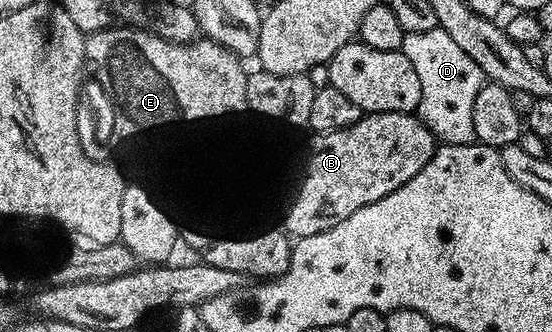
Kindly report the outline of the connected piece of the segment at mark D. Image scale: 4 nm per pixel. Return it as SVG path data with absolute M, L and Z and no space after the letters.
M440 27L423 33L406 34L402 42L402 50L408 61L412 61L412 69L416 69L416 77L420 77L420 105L416 112L419 119L428 125L439 144L464 145L476 140L476 128L472 125L472 105L476 105L476 93L480 93L484 76L483 64L479 60L468 57L450 35Z

